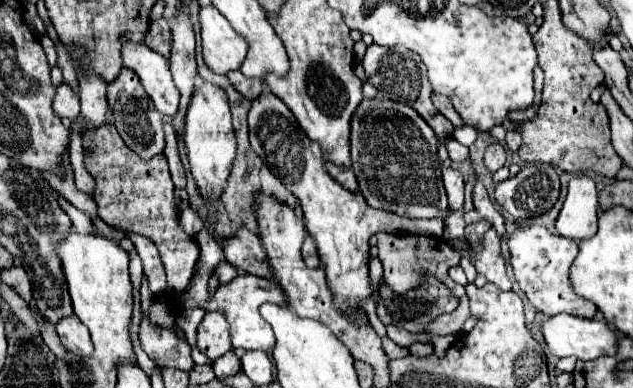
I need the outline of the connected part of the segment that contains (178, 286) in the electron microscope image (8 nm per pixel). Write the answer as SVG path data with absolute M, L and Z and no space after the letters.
M103 125L81 135L85 151L85 169L95 177L93 199L97 203L99 217L113 227L121 227L127 233L143 235L151 239L163 259L167 271L167 287L163 295L155 297L159 303L175 303L179 293L187 291L195 263L199 259L199 247L191 235L187 235L179 223L179 211L175 205L175 187L167 169L165 155L155 155L145 161L131 151L119 137L113 125Z

